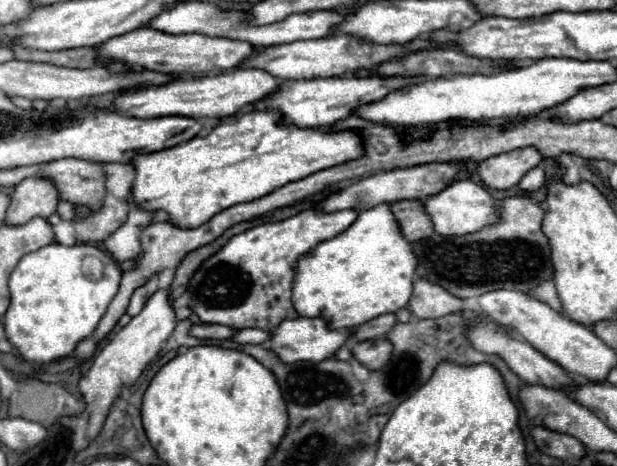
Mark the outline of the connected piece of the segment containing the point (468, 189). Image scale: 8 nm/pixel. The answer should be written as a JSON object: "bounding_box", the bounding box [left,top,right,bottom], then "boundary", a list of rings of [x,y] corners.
{"bounding_box":[423,180,499,236],"boundary":[[[473,180],[453,182],[443,192],[423,200],[423,204],[435,224],[435,232],[441,236],[463,236],[463,234],[479,232],[479,228],[499,222],[499,208],[495,198],[489,194],[487,188],[483,188],[481,184],[475,184]]]}

